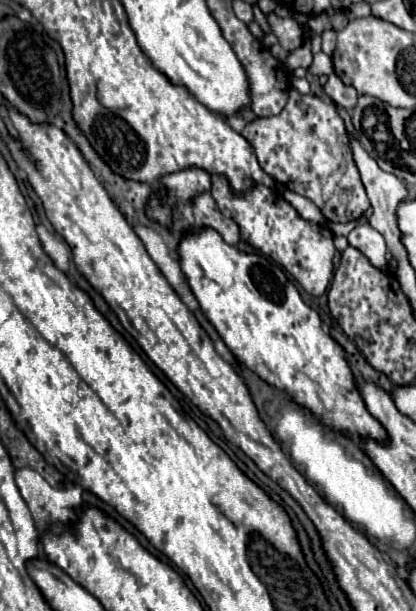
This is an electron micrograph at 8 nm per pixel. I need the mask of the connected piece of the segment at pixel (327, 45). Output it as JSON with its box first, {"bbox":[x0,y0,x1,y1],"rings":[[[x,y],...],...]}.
{"bbox":[322,30,336,56],"rings":[[[324,30],[322,32],[322,52],[332,56],[334,48],[336,48],[336,30]]]}

